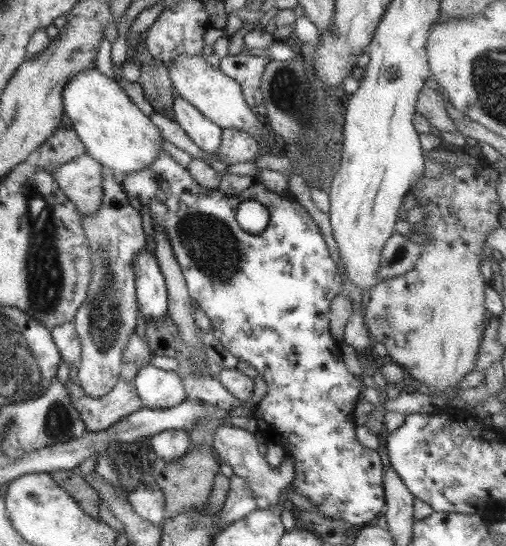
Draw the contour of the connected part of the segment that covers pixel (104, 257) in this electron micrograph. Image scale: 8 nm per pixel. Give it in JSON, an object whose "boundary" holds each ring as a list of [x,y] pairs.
{"boundary":[[[102,166],[100,170],[103,196],[99,208],[89,215],[80,213],[80,225],[89,245],[91,280],[86,300],[76,310],[72,321],[80,344],[77,379],[80,391],[91,398],[99,398],[118,383],[121,351],[127,335],[134,330],[137,315],[133,259],[145,244],[140,214],[128,204],[118,176]]]}

